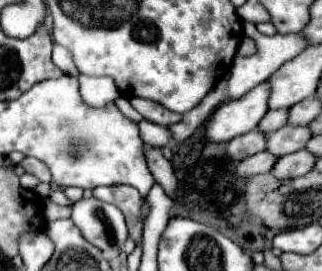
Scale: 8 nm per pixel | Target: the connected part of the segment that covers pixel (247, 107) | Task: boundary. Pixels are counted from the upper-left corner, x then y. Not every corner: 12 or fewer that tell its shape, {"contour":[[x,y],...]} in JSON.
{"contour":[[271,84],[223,102],[207,120],[213,142],[255,130],[269,110]]}

